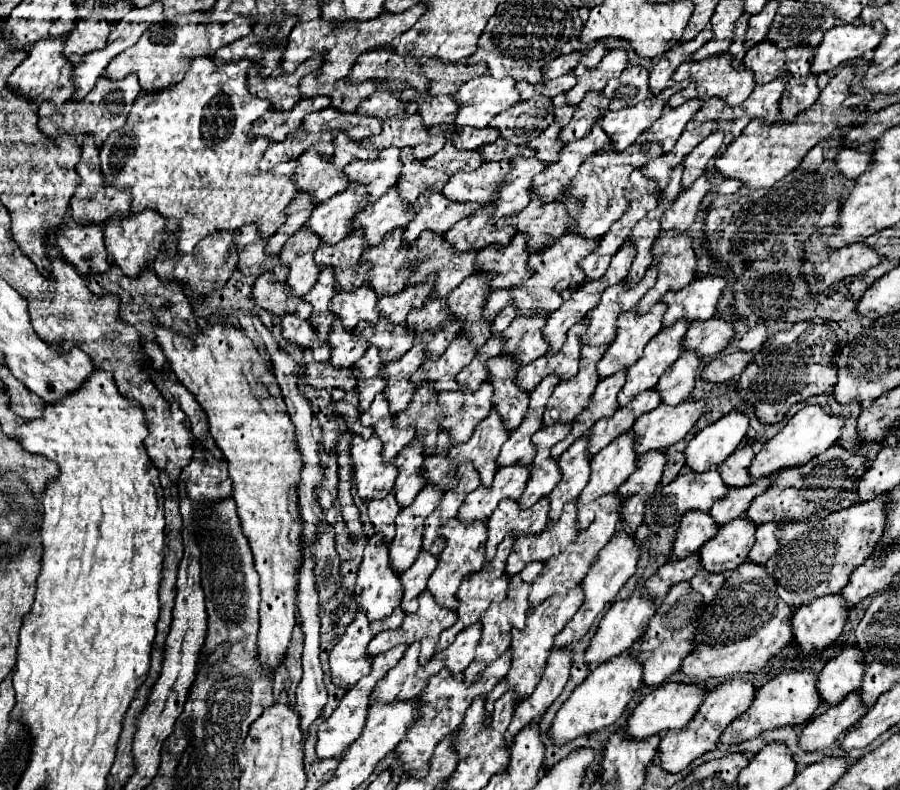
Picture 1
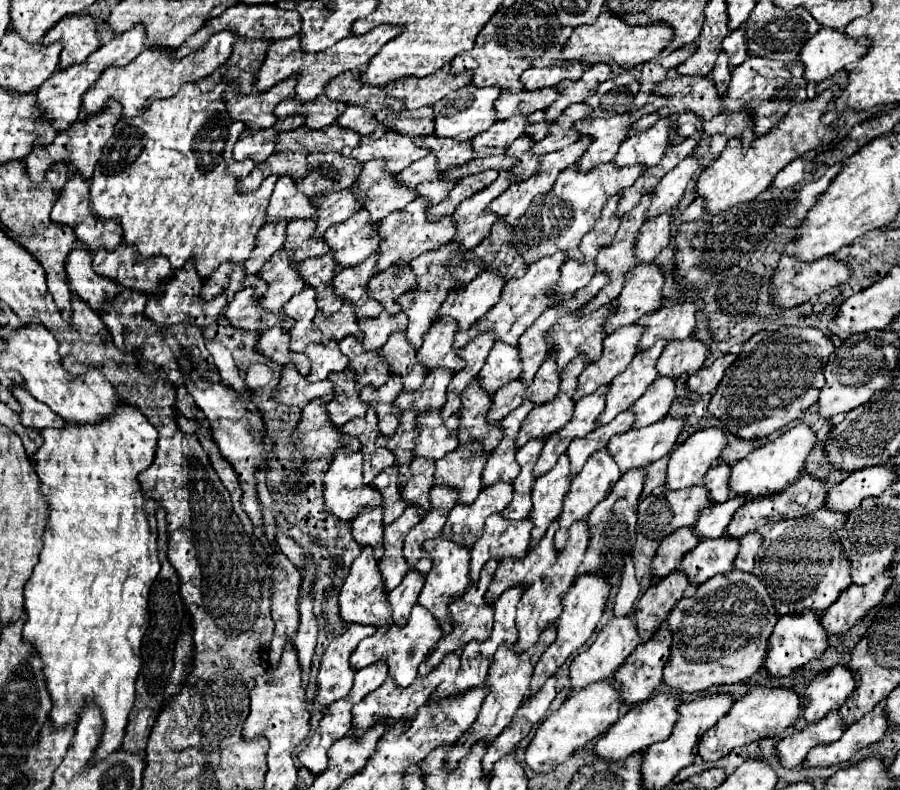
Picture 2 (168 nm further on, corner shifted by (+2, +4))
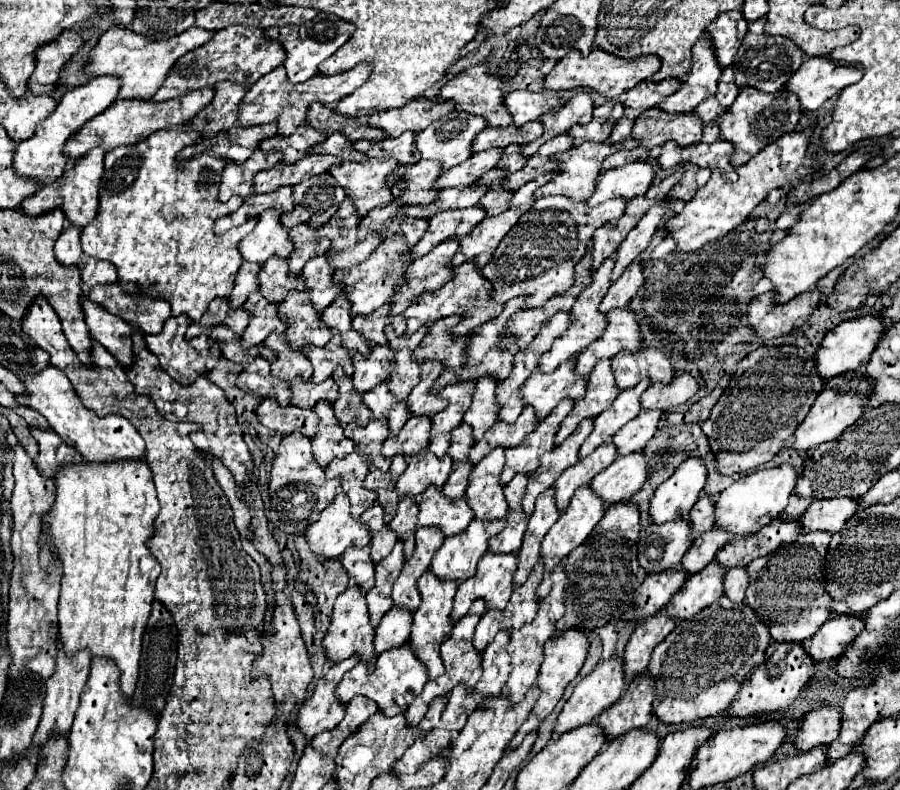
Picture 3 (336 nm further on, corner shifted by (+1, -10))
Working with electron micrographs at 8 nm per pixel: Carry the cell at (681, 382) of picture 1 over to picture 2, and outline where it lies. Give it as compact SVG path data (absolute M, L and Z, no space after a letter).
M658 377L640 397L634 405L632 411L636 413L634 427L646 427L662 417L666 417L672 401L676 399L676 379L674 377Z

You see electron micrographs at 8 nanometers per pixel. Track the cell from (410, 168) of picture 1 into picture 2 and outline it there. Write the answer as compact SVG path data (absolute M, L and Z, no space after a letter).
M366 161L356 181L362 195L366 195L364 207L370 211L372 223L382 221L396 209L404 209L418 197L416 189L402 185L396 175L384 173L384 161Z

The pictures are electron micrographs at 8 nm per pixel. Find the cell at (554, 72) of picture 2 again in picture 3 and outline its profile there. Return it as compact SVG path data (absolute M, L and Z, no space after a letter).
M513 91L505 95L505 107L509 115L513 115L513 125L523 127L525 123L539 119L549 111L549 101L545 93L531 91Z

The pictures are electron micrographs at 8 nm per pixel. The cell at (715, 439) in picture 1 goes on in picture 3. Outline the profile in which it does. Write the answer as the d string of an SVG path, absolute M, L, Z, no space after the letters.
M691 457L679 465L679 469L663 481L649 503L649 515L653 523L667 523L679 517L687 517L697 503L707 479L705 461Z

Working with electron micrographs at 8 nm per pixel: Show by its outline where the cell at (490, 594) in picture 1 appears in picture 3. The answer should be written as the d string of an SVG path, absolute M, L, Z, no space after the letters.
M479 599L471 605L471 609L467 611L465 617L461 617L457 621L457 627L453 627L453 635L449 635L449 639L441 645L441 661L445 663L445 673L435 679L435 681L427 681L423 693L407 707L405 711L405 719L407 719L407 727L415 727L417 723L421 723L429 703L435 699L435 697L445 697L453 691L453 687L457 687L459 683L463 683L467 687L467 691L473 691L473 687L477 685L479 677L481 677L481 655L475 651L473 647L473 633L475 633L475 625L479 623L481 615L485 613L485 603Z

